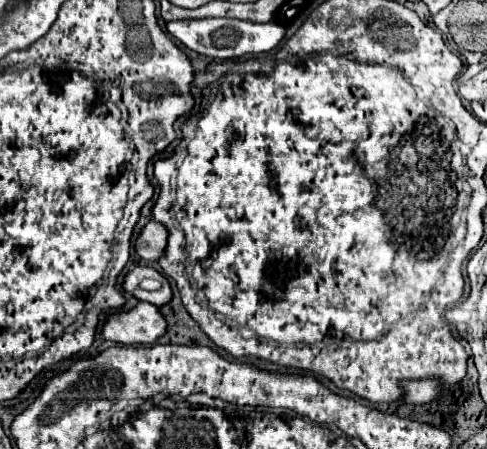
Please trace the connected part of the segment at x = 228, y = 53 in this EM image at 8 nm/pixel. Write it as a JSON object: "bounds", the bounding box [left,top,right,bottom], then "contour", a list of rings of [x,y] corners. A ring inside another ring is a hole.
{"bounds":[166,18,286,60],"contour":[[[206,18],[206,20],[176,20],[166,24],[168,32],[180,40],[188,50],[194,50],[198,54],[206,54],[218,60],[230,60],[230,58],[242,58],[248,54],[264,54],[282,42],[286,28],[280,24],[254,24],[246,20],[230,20],[230,18]]]}

